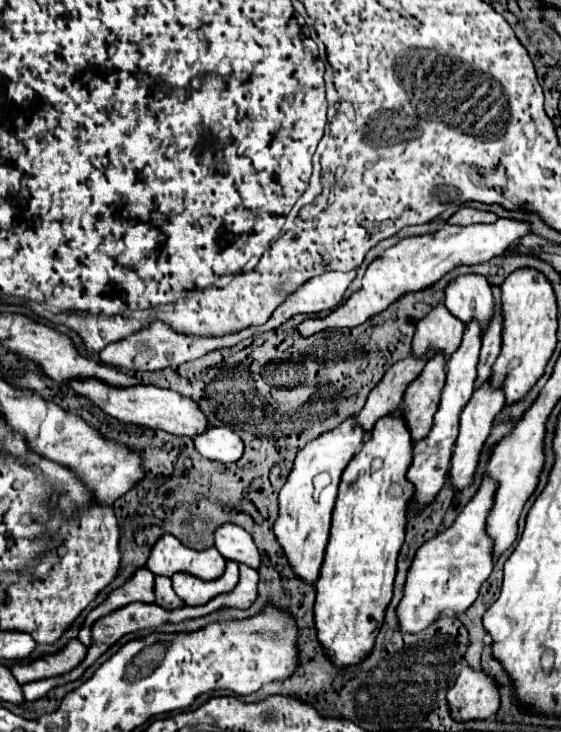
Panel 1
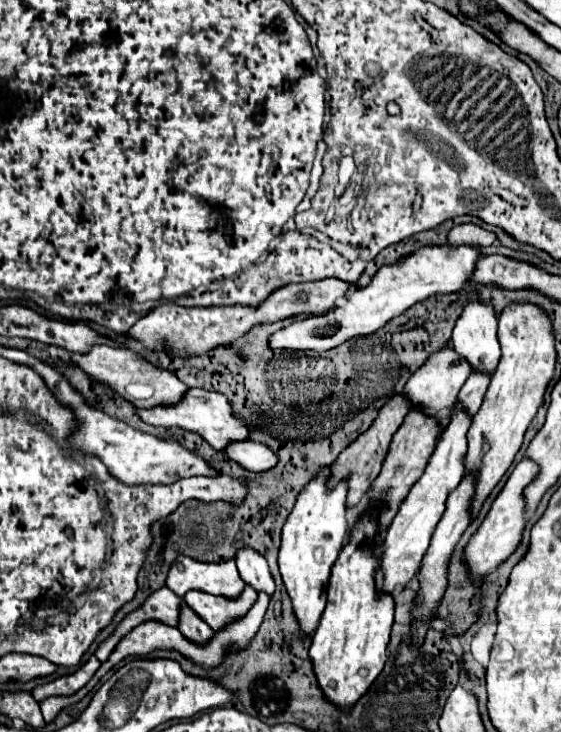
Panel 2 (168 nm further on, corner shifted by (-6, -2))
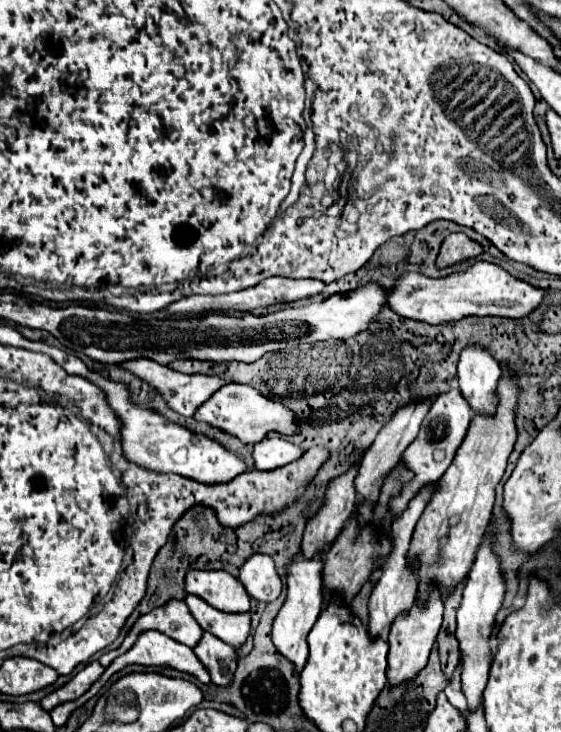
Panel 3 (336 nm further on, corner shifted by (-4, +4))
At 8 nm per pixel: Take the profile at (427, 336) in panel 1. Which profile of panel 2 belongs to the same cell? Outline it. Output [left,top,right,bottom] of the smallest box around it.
[405,343,471,415]

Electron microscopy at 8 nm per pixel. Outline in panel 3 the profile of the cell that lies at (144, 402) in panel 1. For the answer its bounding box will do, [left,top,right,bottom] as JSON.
[197,385,299,443]

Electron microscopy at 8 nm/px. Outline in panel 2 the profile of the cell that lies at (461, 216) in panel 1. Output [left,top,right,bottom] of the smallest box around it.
[447,223,495,247]

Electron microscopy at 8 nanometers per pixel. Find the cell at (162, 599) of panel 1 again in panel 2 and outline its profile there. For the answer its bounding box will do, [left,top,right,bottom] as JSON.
[179,601,213,641]

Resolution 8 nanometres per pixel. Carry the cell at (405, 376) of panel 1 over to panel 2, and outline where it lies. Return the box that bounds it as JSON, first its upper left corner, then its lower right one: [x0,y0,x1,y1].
[331,393,411,505]

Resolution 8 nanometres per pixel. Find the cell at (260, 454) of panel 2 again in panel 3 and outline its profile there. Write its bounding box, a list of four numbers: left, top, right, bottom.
[253,437,305,471]

